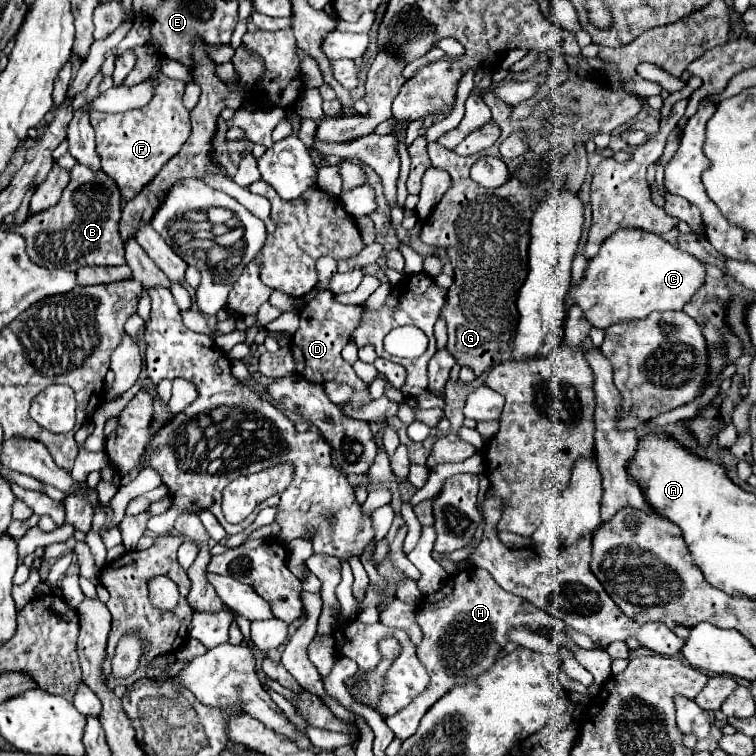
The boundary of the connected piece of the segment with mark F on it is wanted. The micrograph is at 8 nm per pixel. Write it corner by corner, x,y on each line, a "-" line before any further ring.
154,70
148,80
154,84
154,96
146,106
120,114
90,114
90,124
96,132
96,148
102,158
102,170
116,180
126,200
136,196
138,190
146,186
174,154
178,154
180,146
190,136
190,116
182,106
186,82
168,78
160,70

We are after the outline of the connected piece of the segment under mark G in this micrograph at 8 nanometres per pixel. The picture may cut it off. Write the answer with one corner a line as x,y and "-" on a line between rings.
596,74
596,80
582,80
578,76
570,76
562,86
554,88
550,96
576,96
576,124
572,126
568,136
564,136
558,142
538,142
534,134
524,136
524,142
528,144
528,150
518,158
502,158
508,166
508,180
506,184
498,188
482,188
470,178
470,166
478,160
478,156
466,156
460,158
452,150
444,148
440,142
428,144
428,154
432,160
432,166
444,168
452,176
452,188
444,194
444,198
436,204
432,214
426,218
420,240
434,248
444,248
448,252
448,258
454,268
454,284
448,290
448,304
442,310
442,318
448,324
448,348
454,352
456,362
460,366
474,368
476,376
480,376
486,368
490,368
496,362
504,362
512,358
510,342
516,334
518,326
518,310
516,310
516,298
518,292
526,280
528,274
528,224
530,224
530,212
534,210
534,200
542,196
542,192
548,192
550,188
560,188
568,184
570,188
582,186
586,176
586,148
584,142
592,140
596,134
610,134
616,128
624,126
628,120
632,120
640,108
642,102
634,98
634,94
628,94
624,90
612,92
606,84
598,90
596,82
602,82
600,74

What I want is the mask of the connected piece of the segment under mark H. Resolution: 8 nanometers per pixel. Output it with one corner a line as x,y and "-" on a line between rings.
466,568
454,576
448,576
436,594
422,598
416,610
416,622
424,632
424,640
416,652
420,664
430,676
430,684
406,708
386,718
386,724
400,740
406,740
416,732
422,716
432,708
432,704
450,692
450,688
476,680
486,670
490,670
502,656
504,646
510,642
508,634
512,630
524,628
550,638
554,634
564,634
566,628
562,620
500,588
490,572
482,568

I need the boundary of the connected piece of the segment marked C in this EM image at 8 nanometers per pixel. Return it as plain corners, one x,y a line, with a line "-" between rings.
620,228
610,238
606,238
594,258
590,258
582,280
570,288
570,296
576,306
582,308
586,320
592,326
608,328
622,320
636,320
646,318
652,312
664,310
682,310
682,306
690,300
690,296
702,286
704,280
704,266
702,262
666,242
662,236
640,230
640,228

